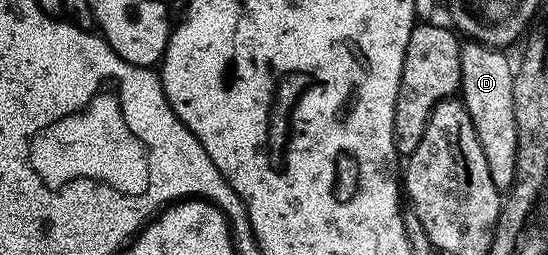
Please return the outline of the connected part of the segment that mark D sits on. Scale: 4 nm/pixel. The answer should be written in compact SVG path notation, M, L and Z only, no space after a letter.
M472 41L461 45L461 89L459 98L475 125L479 145L483 145L483 157L487 157L487 169L498 192L505 193L515 181L517 157L517 126L515 125L515 97L513 77L515 67L509 64L504 50L488 47L486 43Z

